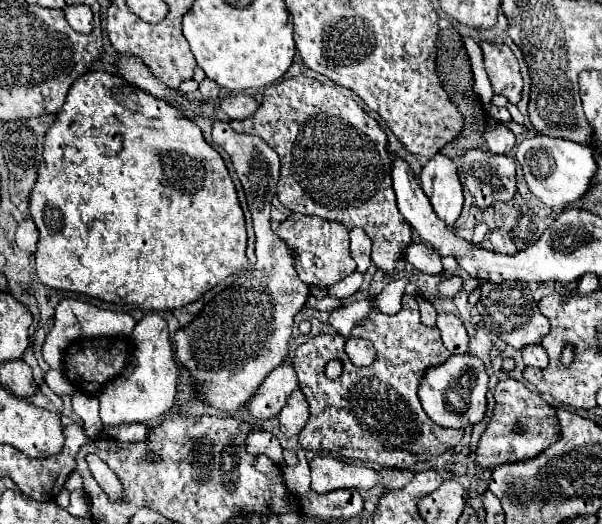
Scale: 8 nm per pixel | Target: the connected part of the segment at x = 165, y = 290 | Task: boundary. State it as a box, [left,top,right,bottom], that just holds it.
[30,71,248,311]

